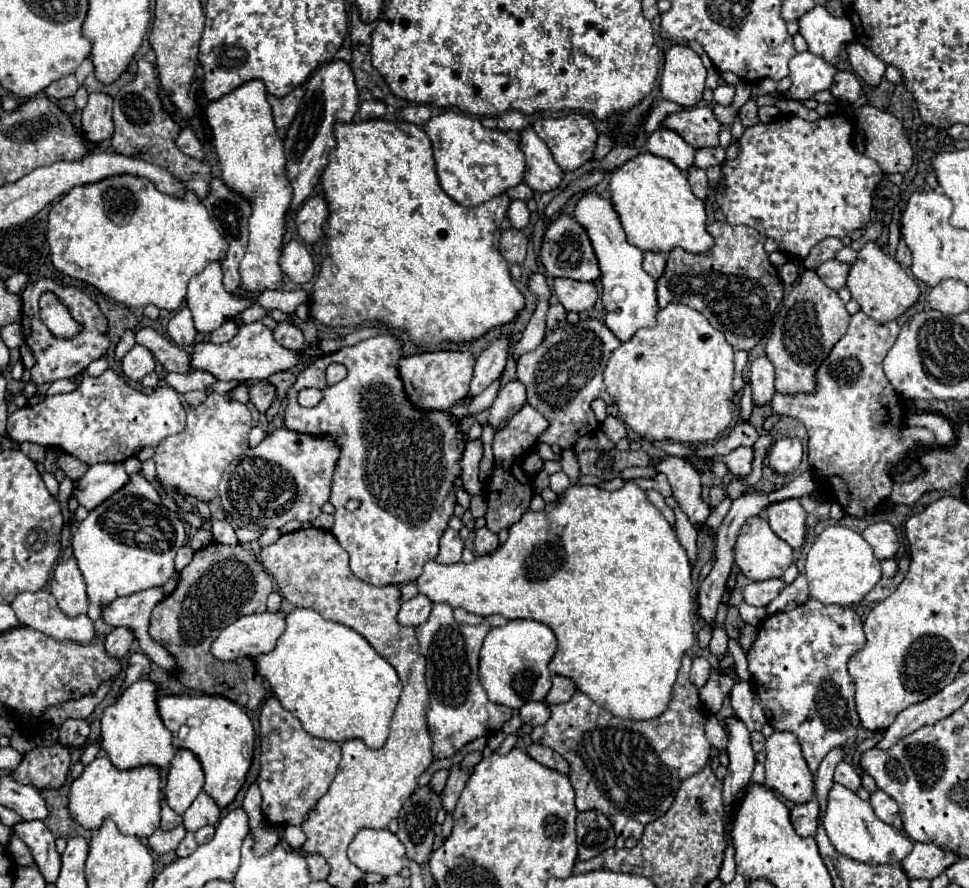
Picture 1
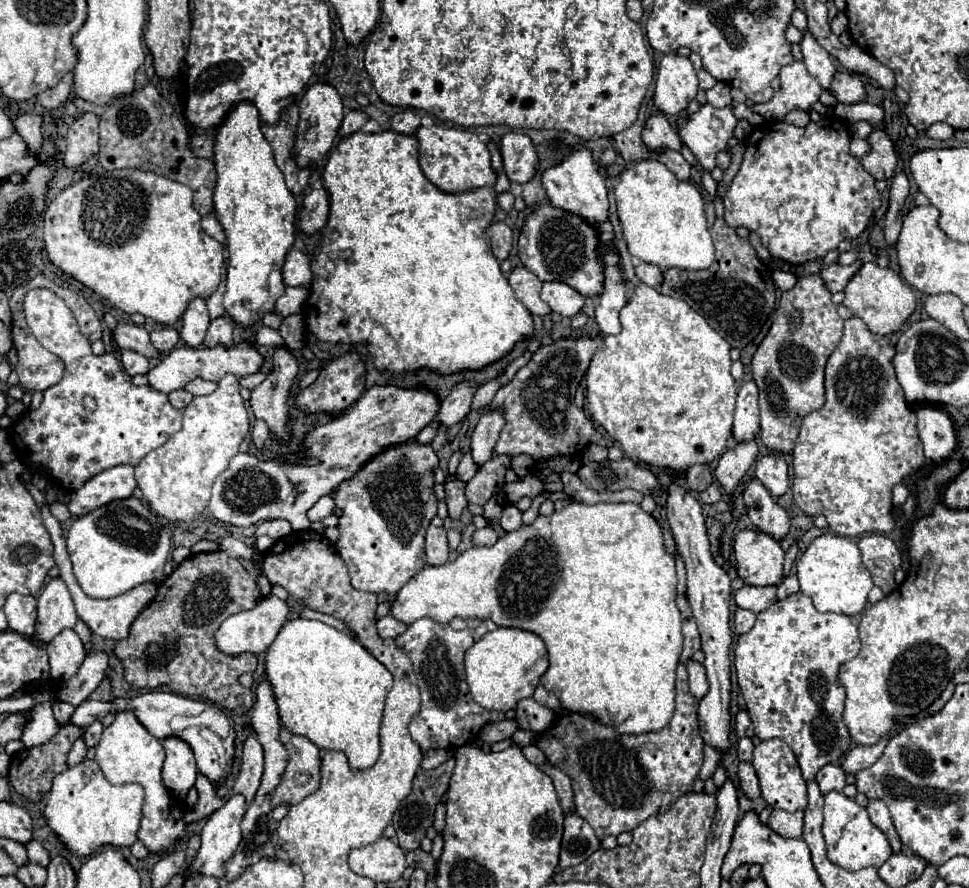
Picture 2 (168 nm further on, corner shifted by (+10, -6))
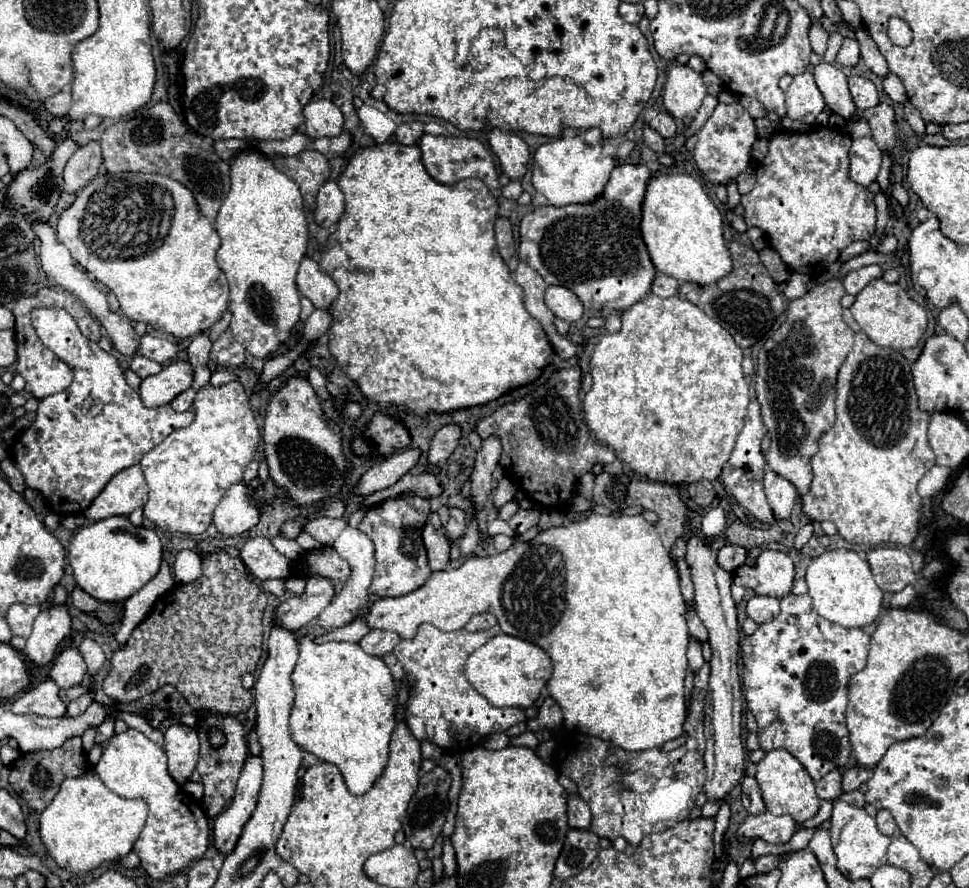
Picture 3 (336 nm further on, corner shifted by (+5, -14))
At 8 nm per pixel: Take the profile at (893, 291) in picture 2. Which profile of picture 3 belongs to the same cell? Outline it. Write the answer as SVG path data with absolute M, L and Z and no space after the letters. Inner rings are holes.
M882 278L872 280L858 296L856 302L850 308L854 320L860 324L862 332L868 334L868 338L884 348L894 348L894 350L904 350L904 348L914 348L920 338L926 332L926 312L920 304L916 304L898 284L888 284Z

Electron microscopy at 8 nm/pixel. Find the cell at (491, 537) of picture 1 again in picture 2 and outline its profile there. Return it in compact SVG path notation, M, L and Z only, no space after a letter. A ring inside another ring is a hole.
M491 526L475 530L475 534L473 534L473 544L475 546L493 546L497 540L499 540L499 536Z

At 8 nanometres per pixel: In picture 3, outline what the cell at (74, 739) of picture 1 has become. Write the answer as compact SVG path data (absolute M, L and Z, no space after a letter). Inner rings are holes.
M46 678L42 680L36 688L24 692L22 696L18 696L10 710L14 714L38 714L38 716L48 716L48 718L54 718L54 716L64 716L66 712L66 704L60 700L58 696L58 686L52 678Z

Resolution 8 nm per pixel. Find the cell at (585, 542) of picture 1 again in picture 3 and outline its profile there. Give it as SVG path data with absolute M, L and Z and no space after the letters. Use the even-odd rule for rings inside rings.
M592 514L586 520L580 522L572 522L570 526L558 526L558 528L550 528L540 532L532 542L514 542L514 546L506 552L500 554L490 554L484 558L472 556L468 558L460 568L454 570L440 570L440 572L432 572L432 576L426 580L424 586L420 586L418 590L406 594L406 596L398 596L398 598L378 598L370 610L366 612L364 620L368 624L368 628L378 628L378 630L390 630L396 632L402 640L406 638L414 638L418 632L418 626L428 622L434 624L438 630L444 632L452 632L452 630L460 630L468 624L468 620L480 612L492 612L498 618L498 624L502 628L504 634L522 638L526 642L532 642L536 646L540 646L552 660L554 672L546 684L548 694L558 702L558 706L562 708L564 714L564 726L566 728L578 728L584 734L596 736L600 740L612 742L614 746L626 750L626 752L638 752L638 750L650 750L650 748L658 748L668 740L678 738L684 728L684 720L686 720L686 706L684 706L684 676L688 669L688 660L686 656L688 648L688 626L686 626L686 602L680 594L680 584L678 584L678 570L675 561L670 557L668 551L671 546L662 546L662 540L658 536L658 532L654 530L654 526L650 522L646 522L642 516L598 516Z

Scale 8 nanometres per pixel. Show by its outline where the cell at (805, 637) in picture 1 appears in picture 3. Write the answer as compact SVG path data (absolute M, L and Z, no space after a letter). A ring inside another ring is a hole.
M788 594L780 600L780 614L760 624L754 634L742 640L742 684L744 684L744 698L748 702L748 708L756 716L758 722L758 738L760 748L764 752L770 752L774 748L788 750L794 758L802 762L802 766L808 770L814 782L818 782L826 772L834 768L842 768L850 756L848 748L848 730L844 724L844 712L846 712L846 686L850 676L864 670L866 656L870 648L870 636L860 630L848 630L844 626L832 624L824 618L820 618L810 604L810 596L802 594Z

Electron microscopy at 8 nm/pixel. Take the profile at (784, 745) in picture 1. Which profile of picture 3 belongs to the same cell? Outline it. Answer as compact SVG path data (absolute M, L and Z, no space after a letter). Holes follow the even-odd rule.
M784 748L770 750L764 756L764 760L758 764L756 780L760 784L766 810L776 814L776 816L788 814L788 816L794 818L796 824L802 824L808 818L812 818L820 808L820 798L814 792L814 780L810 778L806 768L790 752L786 752Z

